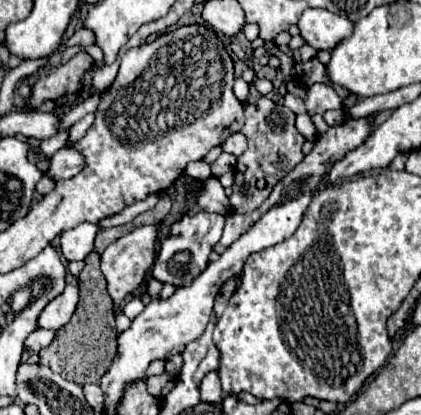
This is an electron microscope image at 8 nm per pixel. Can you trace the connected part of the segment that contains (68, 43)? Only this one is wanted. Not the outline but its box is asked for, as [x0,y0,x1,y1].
[63,29,93,47]

